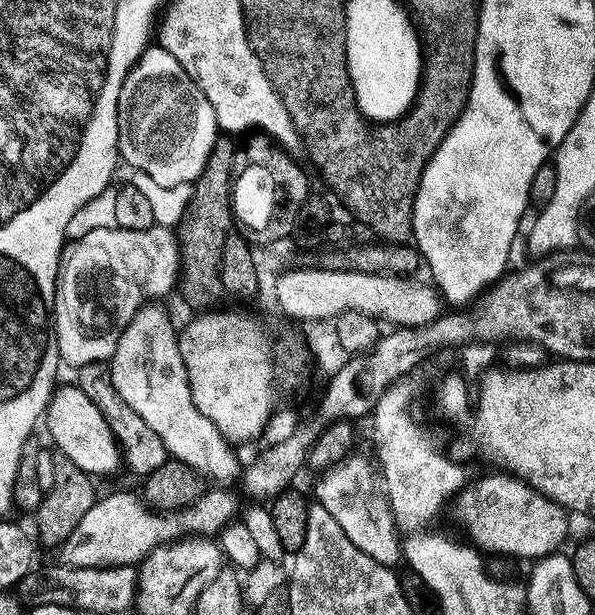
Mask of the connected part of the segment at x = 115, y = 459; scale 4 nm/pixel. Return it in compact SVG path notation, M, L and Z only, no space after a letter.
M56 387L55 395L51 397L51 404L45 413L45 428L46 424L52 442L59 447L57 449L58 455L69 458L69 462L77 462L77 466L81 466L81 470L85 470L92 478L111 476L118 468L121 468L121 449L115 442L115 435L105 418L105 414L101 414L101 410L97 410L97 406L89 399L89 394L82 392L79 387Z

